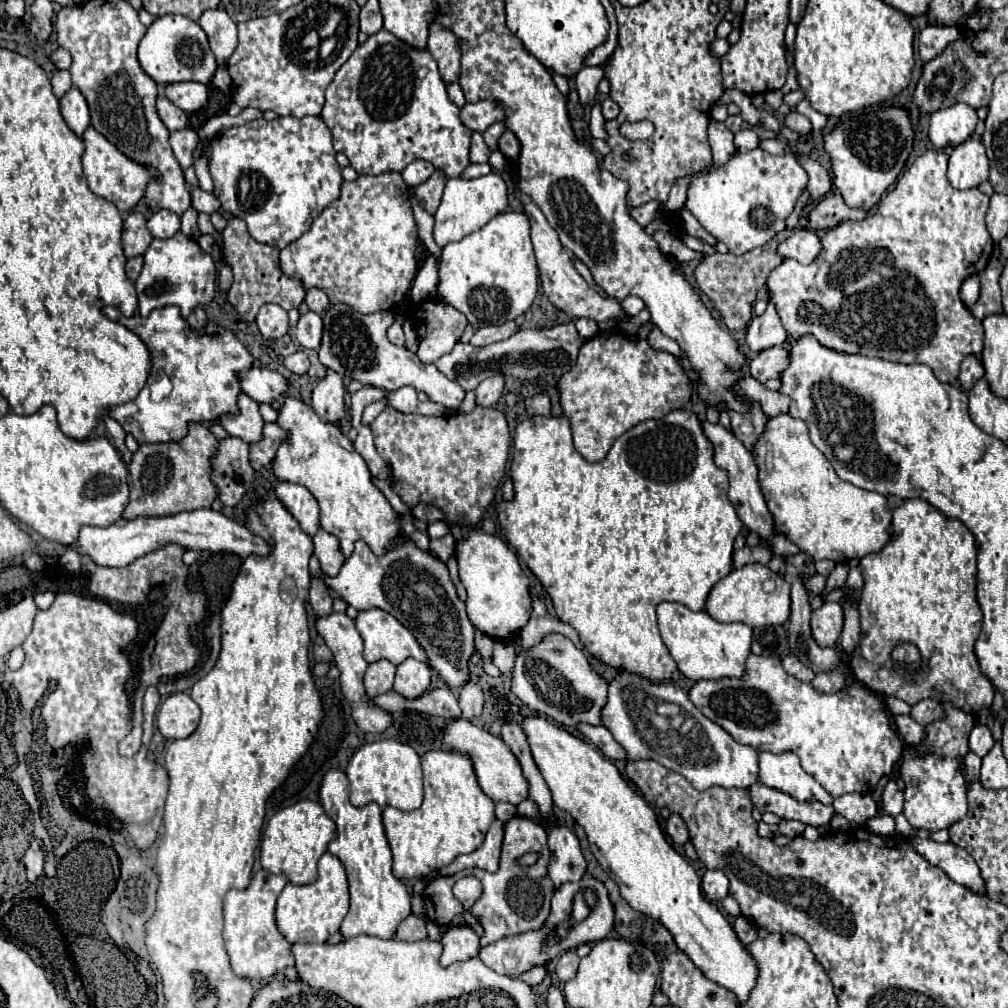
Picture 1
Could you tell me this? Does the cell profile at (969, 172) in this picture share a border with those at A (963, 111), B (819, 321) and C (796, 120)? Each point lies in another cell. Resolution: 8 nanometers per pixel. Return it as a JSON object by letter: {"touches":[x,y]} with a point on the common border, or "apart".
{"A":{"touches":[960,143]},"B":{"touches":[950,182]},"C":"apart"}

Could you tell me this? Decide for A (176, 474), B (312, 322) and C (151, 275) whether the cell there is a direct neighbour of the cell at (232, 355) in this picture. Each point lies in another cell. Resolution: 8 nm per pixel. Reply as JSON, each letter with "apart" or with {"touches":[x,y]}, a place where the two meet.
{"A":{"touches":[173,441]},"B":"apart","C":{"touches":[162,307]}}

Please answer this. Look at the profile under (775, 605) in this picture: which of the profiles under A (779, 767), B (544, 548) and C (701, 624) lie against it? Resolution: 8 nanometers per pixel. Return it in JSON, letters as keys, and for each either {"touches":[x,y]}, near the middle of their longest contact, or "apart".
{"A":"apart","B":{"touches":[714,585]},"C":{"touches":[727,622]}}

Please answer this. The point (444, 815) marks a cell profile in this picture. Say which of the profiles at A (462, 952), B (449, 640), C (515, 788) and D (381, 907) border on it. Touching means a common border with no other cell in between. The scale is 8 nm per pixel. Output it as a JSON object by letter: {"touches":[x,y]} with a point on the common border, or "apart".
{"A":"apart","B":"apart","C":{"touches":[474,773]},"D":{"touches":[390,849]}}

